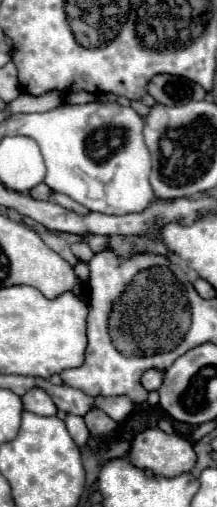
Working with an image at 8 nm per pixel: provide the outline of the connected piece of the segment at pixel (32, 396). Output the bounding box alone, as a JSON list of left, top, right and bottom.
[21,388,57,416]

